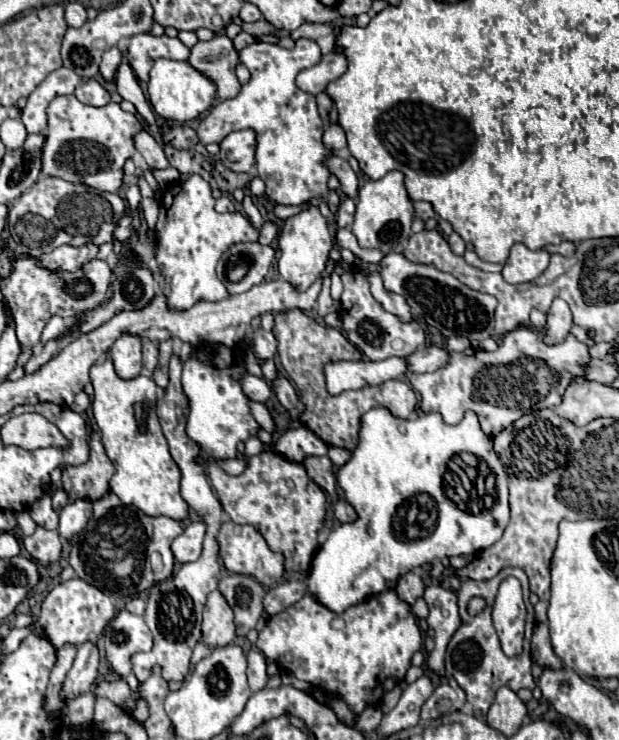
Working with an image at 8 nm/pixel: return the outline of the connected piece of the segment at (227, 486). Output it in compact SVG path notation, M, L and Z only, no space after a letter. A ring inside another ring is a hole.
M261 451L259 455L245 459L245 471L237 477L227 475L219 463L211 463L209 479L231 521L253 525L265 537L271 551L285 557L287 573L309 571L319 547L319 531L327 513L327 497L325 491L307 477L301 463L289 461L273 451Z

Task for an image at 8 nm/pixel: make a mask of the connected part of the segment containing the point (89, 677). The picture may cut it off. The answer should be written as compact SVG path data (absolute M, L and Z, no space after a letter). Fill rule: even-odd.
M83 643L77 649L73 667L69 669L63 687L61 687L61 699L69 701L79 695L85 695L91 691L91 685L97 677L97 667L99 667L99 651L97 645L93 643Z

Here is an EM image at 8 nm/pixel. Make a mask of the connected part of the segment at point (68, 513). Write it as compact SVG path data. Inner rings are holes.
M87 499L71 501L69 505L65 505L59 511L59 535L63 539L73 537L75 533L79 533L87 525L91 515L93 515L93 503L91 501L87 501Z

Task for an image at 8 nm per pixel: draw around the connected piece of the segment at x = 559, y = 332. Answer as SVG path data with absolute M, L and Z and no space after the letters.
M555 299L549 313L547 313L547 327L545 327L545 341L557 343L563 341L573 325L573 315L569 305L563 299Z

